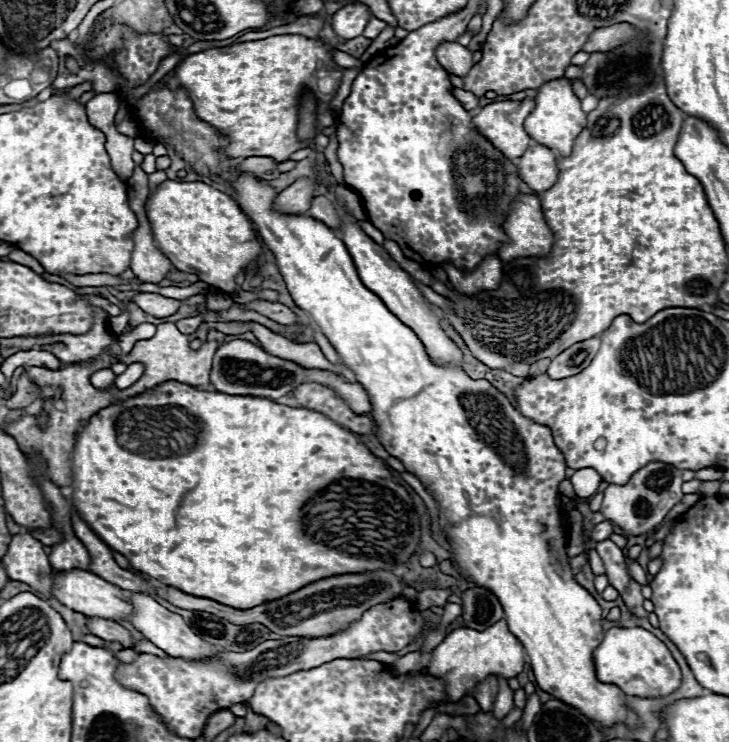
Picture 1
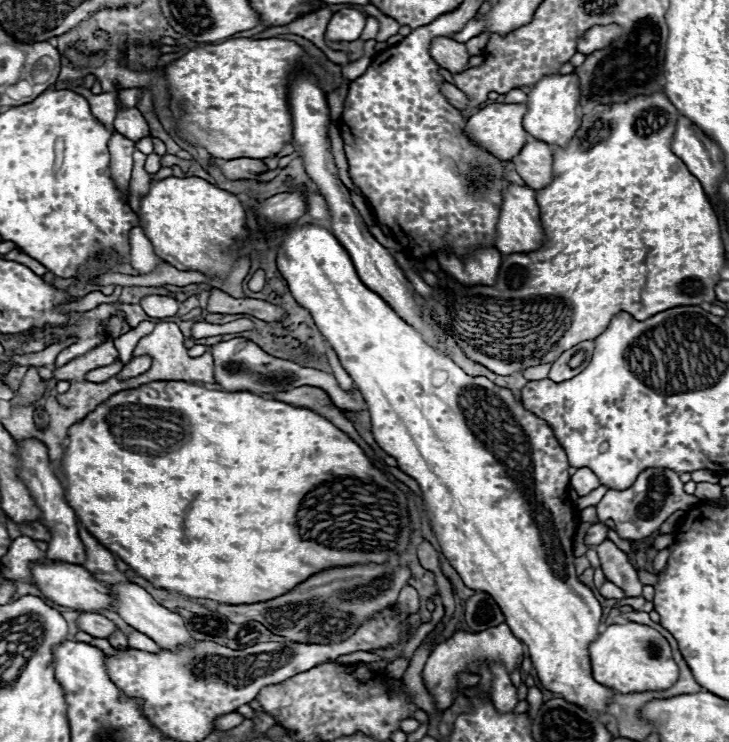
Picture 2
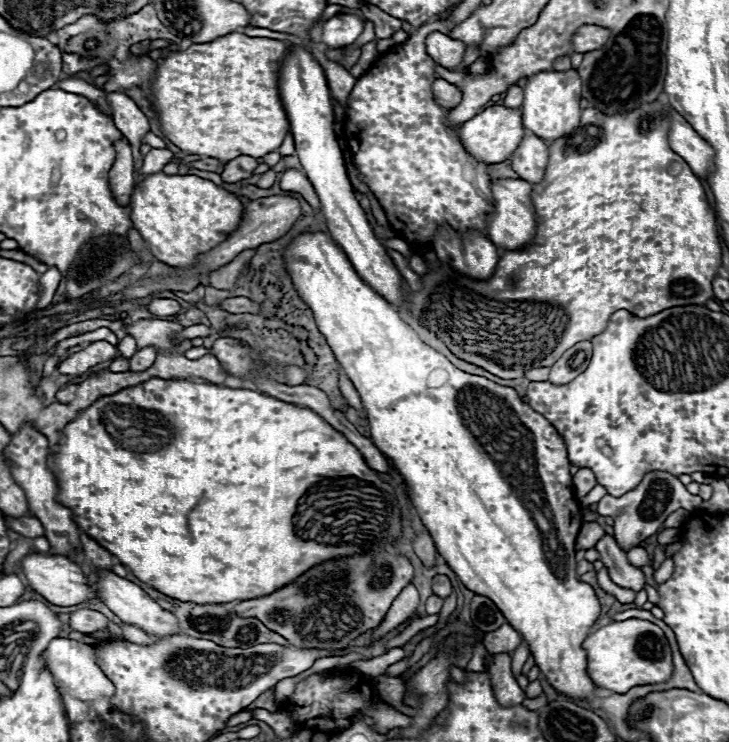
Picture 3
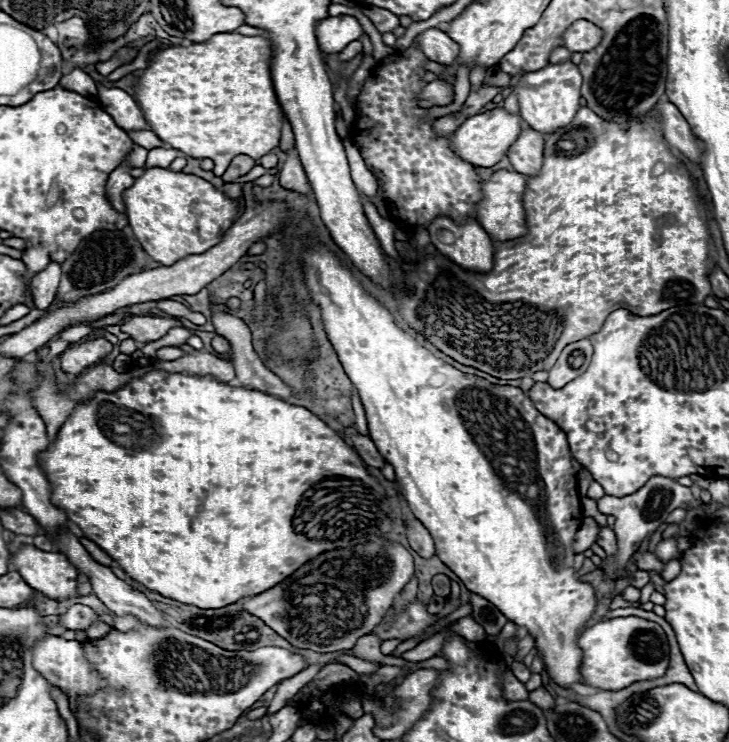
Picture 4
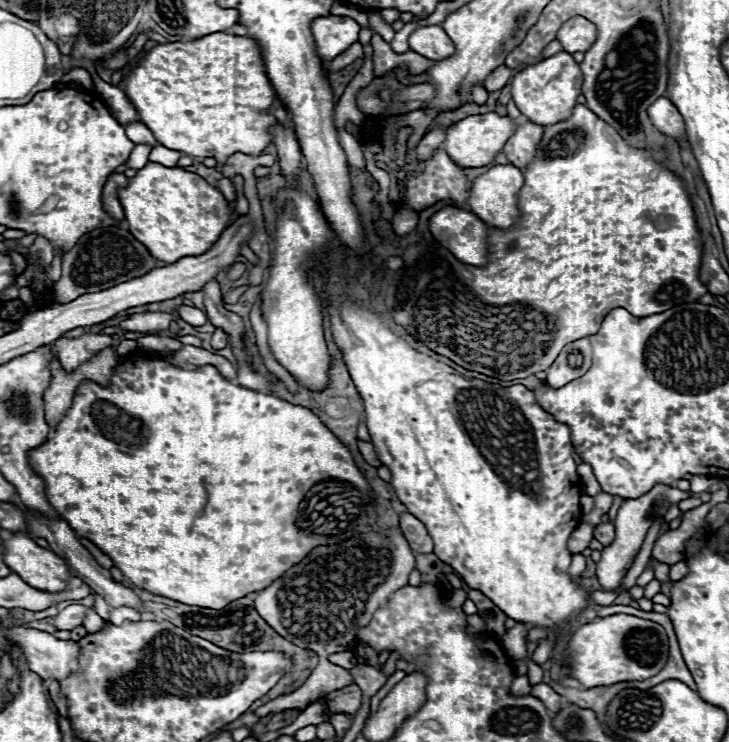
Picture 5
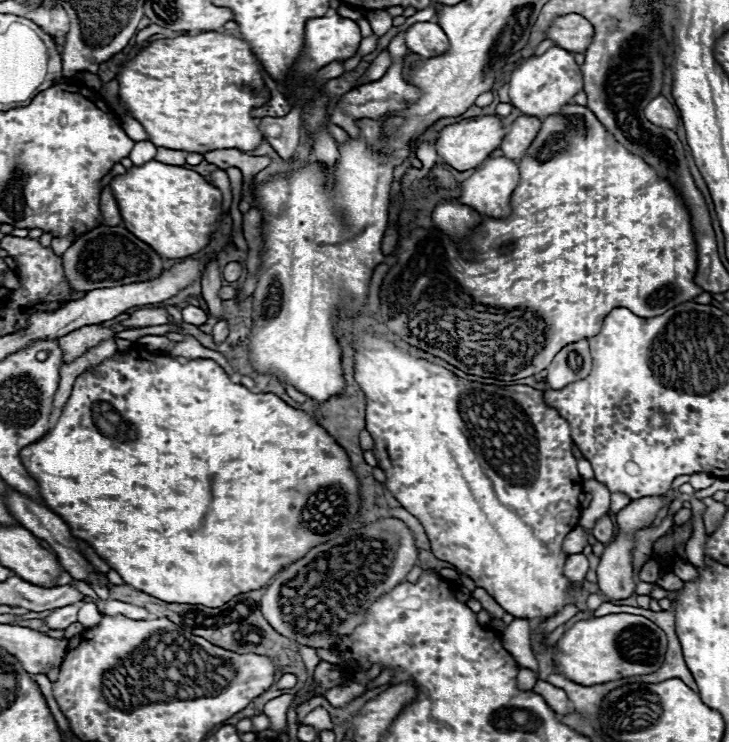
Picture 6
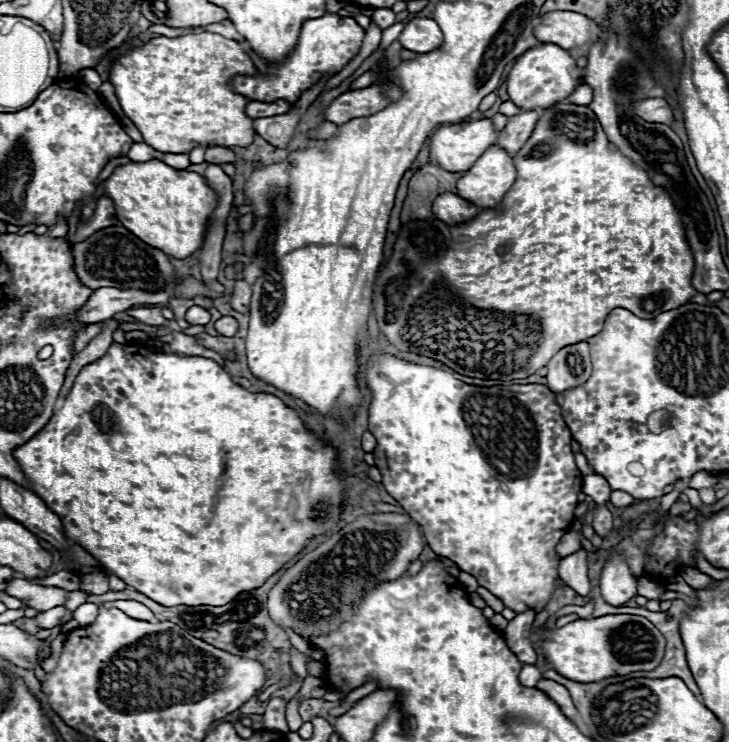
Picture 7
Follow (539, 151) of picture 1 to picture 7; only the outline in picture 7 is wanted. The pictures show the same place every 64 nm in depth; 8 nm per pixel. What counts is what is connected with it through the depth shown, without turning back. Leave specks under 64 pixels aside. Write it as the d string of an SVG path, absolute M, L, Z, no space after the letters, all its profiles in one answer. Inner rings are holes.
M522 112L510 116L506 128L500 130L498 146L506 150L510 156L516 156L518 148L522 148L522 144L526 144L526 140L530 138L530 132L534 132L536 122L538 122L538 112Z

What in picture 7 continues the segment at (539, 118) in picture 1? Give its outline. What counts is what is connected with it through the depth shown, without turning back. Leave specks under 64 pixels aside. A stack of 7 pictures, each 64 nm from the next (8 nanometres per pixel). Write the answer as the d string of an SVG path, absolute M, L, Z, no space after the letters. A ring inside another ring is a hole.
M542 44L540 48L530 48L522 56L518 56L514 68L508 74L508 94L510 100L522 110L546 110L558 104L558 100L566 100L578 84L582 84L582 72L576 66L576 60L568 54L568 50L556 44Z

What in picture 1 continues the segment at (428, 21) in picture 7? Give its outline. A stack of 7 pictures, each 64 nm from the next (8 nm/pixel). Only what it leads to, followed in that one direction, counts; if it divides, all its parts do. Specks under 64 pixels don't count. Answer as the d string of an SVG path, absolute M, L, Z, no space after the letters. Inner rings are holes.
M444 42L436 48L436 58L438 62L456 76L466 76L470 68L474 66L472 62L472 52L466 46L460 46L458 42Z

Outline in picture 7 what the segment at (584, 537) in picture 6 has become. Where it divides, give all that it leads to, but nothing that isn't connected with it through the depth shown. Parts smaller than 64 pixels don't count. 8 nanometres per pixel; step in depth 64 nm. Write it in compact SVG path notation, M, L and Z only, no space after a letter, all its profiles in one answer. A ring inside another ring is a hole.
M568 532L566 536L562 536L562 540L560 540L560 544L558 544L556 550L558 550L558 554L564 558L564 556L570 556L570 554L578 552L580 546L582 546L582 542L580 542L580 532Z

